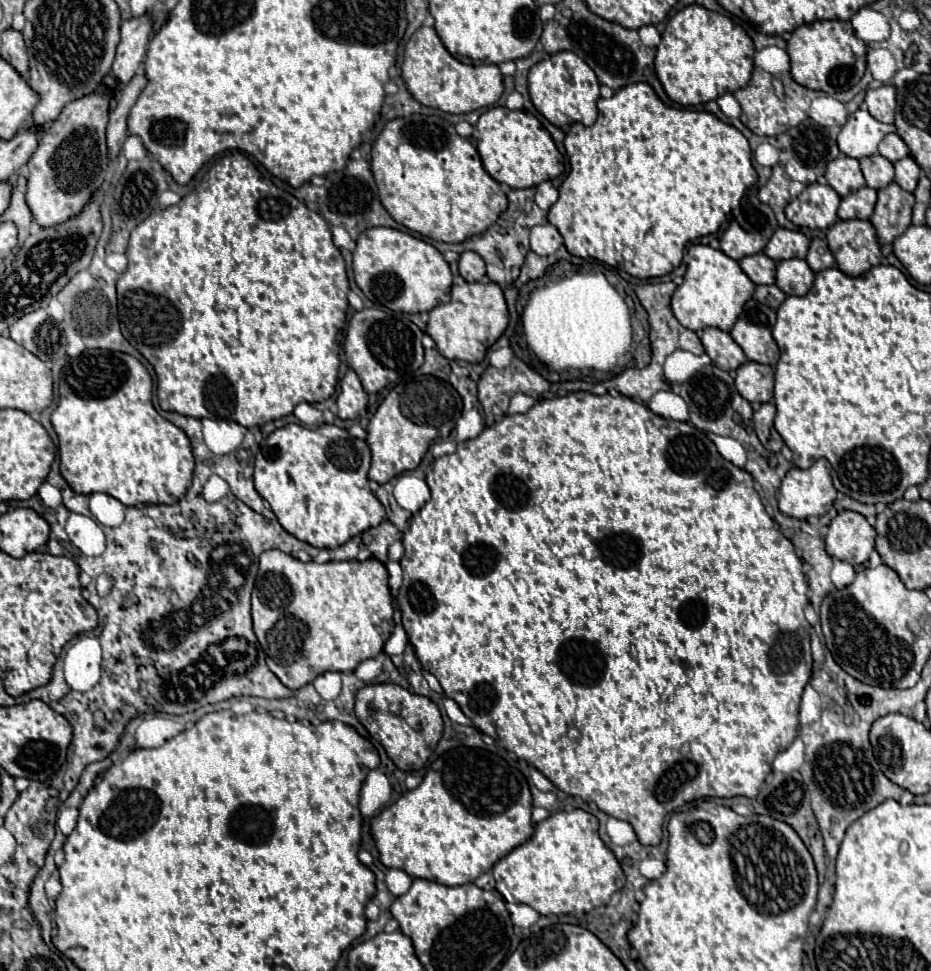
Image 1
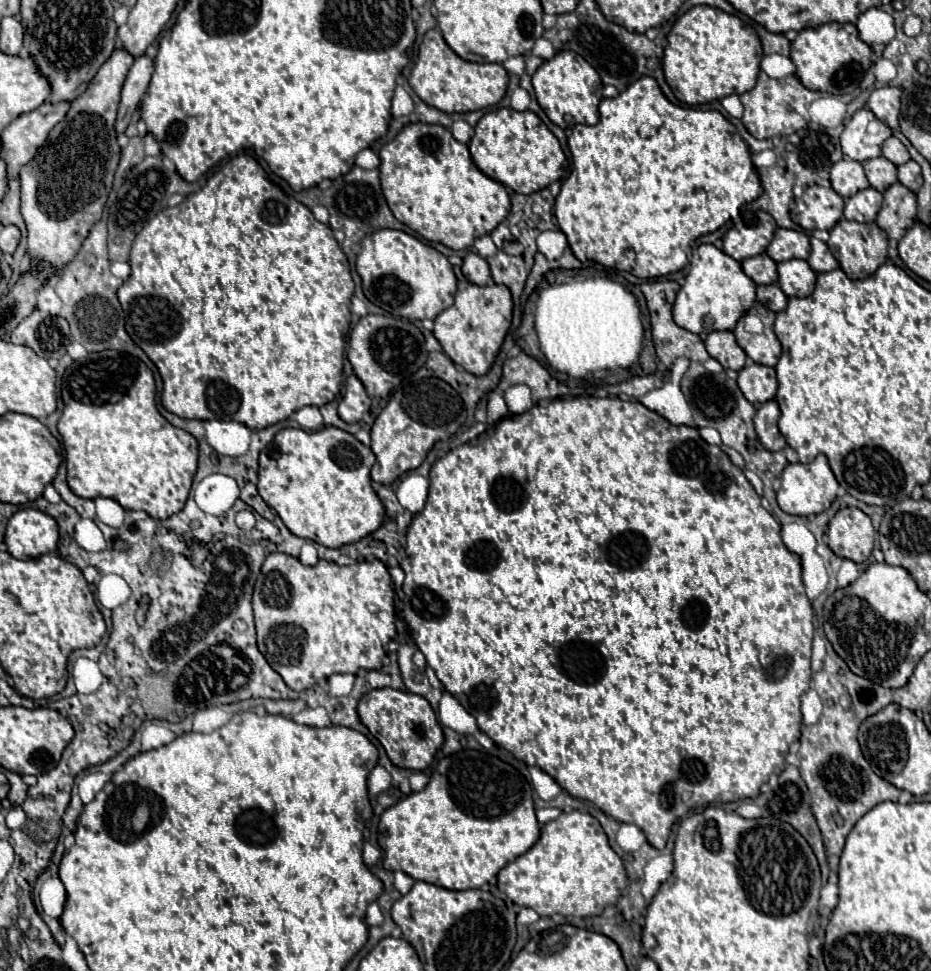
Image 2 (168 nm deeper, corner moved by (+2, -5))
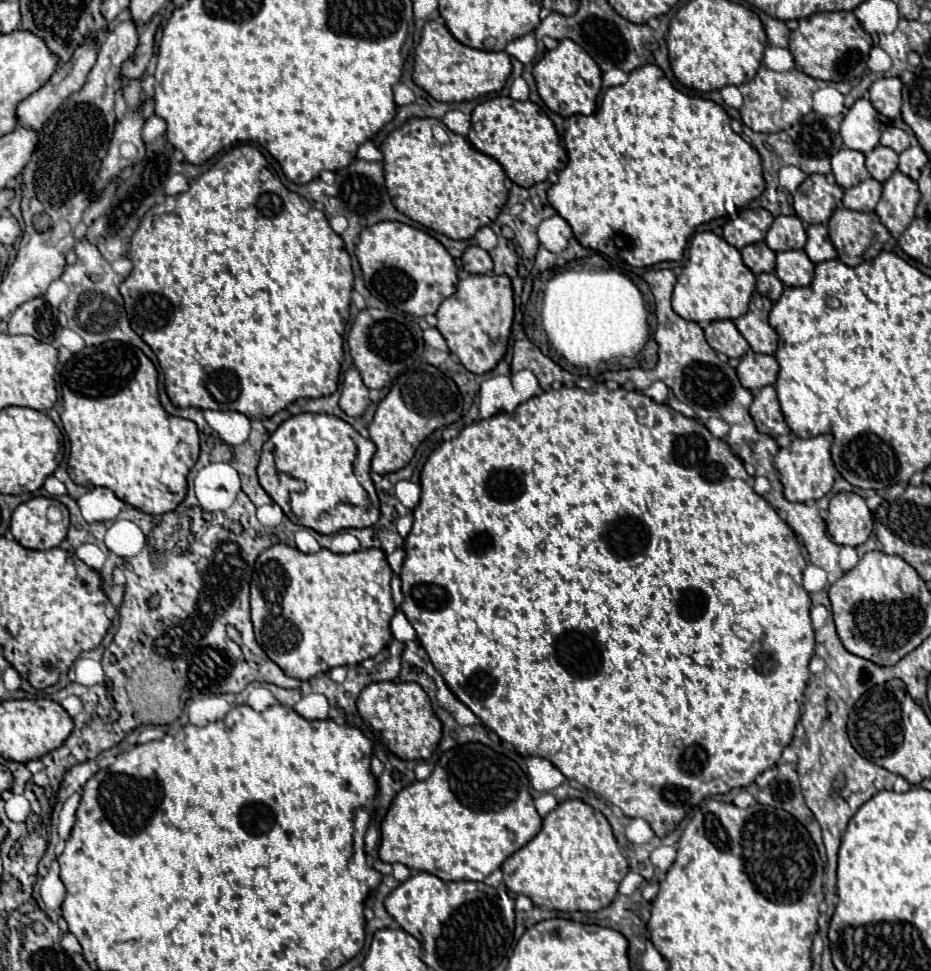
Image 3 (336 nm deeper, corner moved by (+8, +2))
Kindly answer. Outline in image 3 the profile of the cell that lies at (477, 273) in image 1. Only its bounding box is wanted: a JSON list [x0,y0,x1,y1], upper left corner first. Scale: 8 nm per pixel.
[462,245,492,275]

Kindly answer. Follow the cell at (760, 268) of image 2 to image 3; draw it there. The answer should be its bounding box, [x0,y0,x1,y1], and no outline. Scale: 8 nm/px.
[742,241,776,275]

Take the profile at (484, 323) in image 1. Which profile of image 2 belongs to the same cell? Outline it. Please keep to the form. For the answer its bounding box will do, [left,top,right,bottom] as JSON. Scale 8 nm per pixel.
[434,284,512,376]

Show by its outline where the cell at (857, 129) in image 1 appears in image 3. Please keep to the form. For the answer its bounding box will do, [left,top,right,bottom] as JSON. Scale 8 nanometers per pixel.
[840,99,890,153]

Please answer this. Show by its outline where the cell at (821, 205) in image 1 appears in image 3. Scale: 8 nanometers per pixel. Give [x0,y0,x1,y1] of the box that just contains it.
[794,175,842,225]

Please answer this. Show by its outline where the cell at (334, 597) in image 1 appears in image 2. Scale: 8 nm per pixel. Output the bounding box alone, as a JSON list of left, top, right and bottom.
[254,552,396,692]

